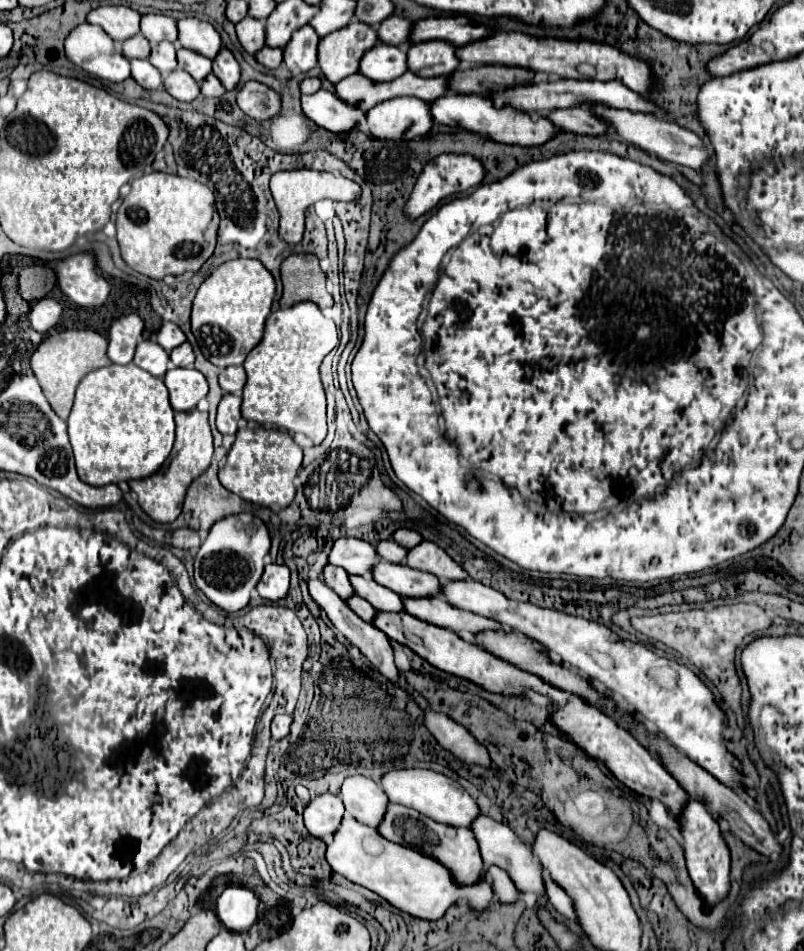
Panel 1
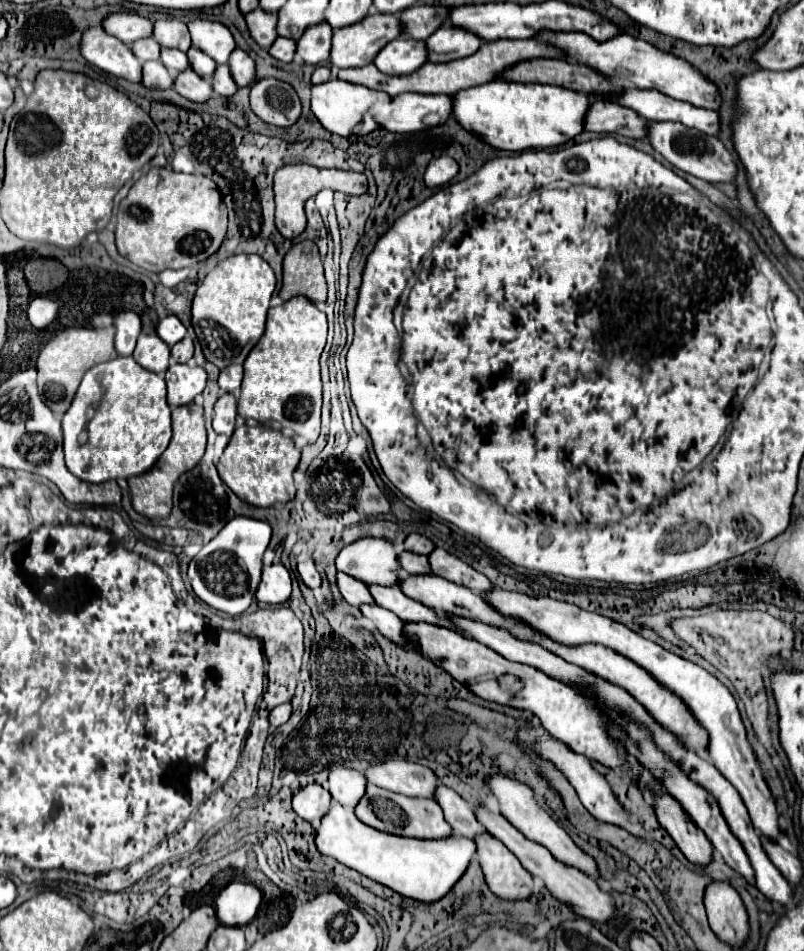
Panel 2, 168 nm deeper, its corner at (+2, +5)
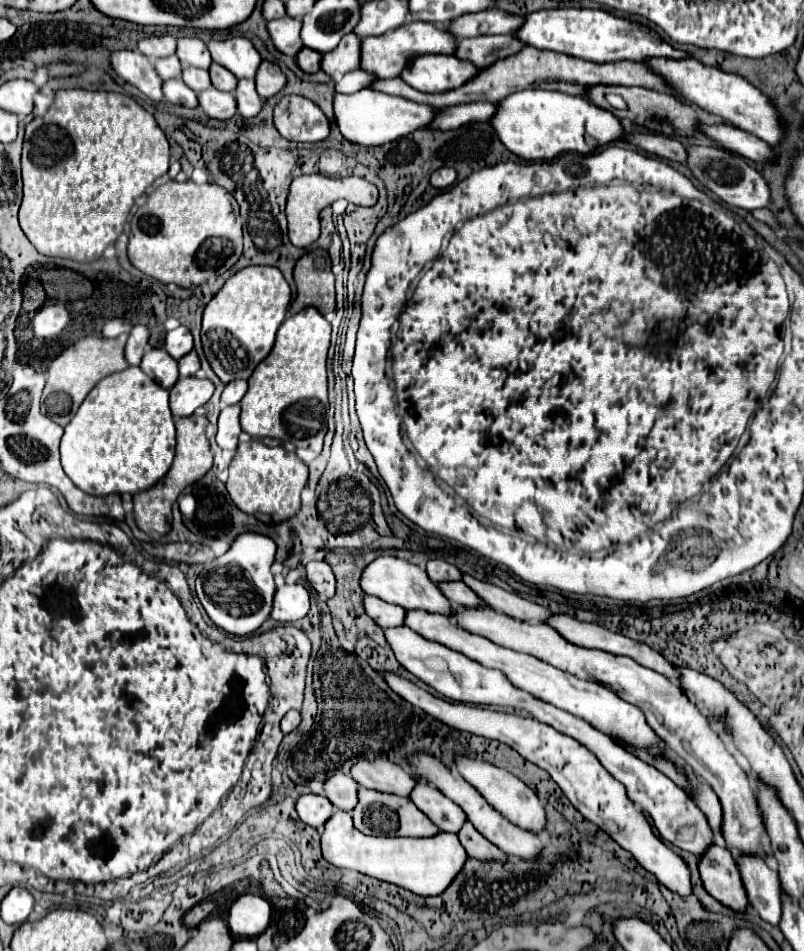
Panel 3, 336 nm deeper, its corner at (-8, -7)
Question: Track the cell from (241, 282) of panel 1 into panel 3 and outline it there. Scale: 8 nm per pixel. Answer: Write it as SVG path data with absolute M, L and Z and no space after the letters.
M247 266L235 272L223 288L213 296L213 300L205 306L203 312L203 330L201 330L201 340L203 340L203 352L205 358L209 360L213 372L221 378L223 384L237 380L237 378L249 378L257 364L271 352L277 328L281 326L287 306L291 300L291 288L285 282L283 274L275 270L275 266Z

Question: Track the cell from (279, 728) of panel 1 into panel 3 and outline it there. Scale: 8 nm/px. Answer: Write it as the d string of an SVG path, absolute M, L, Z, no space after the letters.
M297 710L287 712L287 714L283 716L283 720L281 720L281 730L283 730L283 734L293 732L293 730L299 726L299 722L301 722L301 716L299 716Z

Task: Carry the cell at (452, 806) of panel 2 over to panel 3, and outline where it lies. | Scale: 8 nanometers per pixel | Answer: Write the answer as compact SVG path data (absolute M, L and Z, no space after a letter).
M417 784L411 792L411 800L419 810L423 810L443 832L457 834L467 822L467 816L459 806L447 798L441 790L431 784Z

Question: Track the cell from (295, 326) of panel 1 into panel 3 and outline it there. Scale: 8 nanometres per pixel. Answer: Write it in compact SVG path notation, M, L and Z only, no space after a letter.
M313 306L305 308L303 312L297 312L295 316L287 318L279 330L277 340L271 350L271 354L255 368L255 372L249 378L249 390L243 396L241 402L241 428L255 436L255 438L279 438L283 442L293 442L295 446L311 448L313 452L323 450L323 438L327 432L327 410L329 410L329 398L327 398L327 350L331 340L331 324L315 310Z

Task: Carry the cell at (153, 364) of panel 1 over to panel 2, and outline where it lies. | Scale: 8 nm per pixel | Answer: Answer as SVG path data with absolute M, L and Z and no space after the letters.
M141 334L137 340L137 348L133 352L133 358L137 364L141 364L145 370L163 374L169 368L169 346L161 342L159 336Z

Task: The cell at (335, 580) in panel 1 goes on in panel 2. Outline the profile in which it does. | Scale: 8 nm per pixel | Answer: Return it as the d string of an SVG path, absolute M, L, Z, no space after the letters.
M337 574L337 586L341 596L351 604L351 606L361 606L361 604L375 604L373 596L369 594L369 588L363 582L357 582L355 578L349 578L347 574Z

